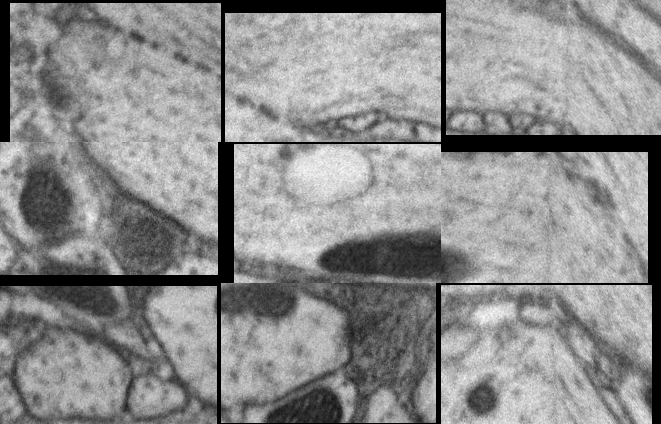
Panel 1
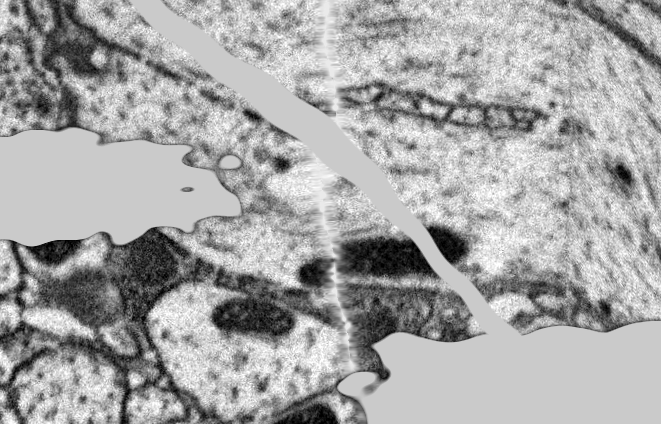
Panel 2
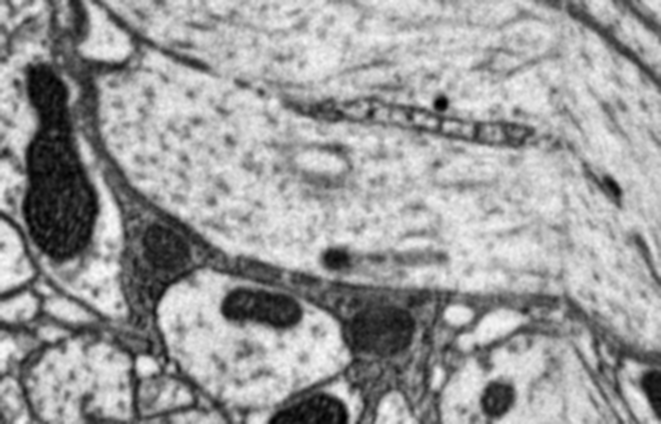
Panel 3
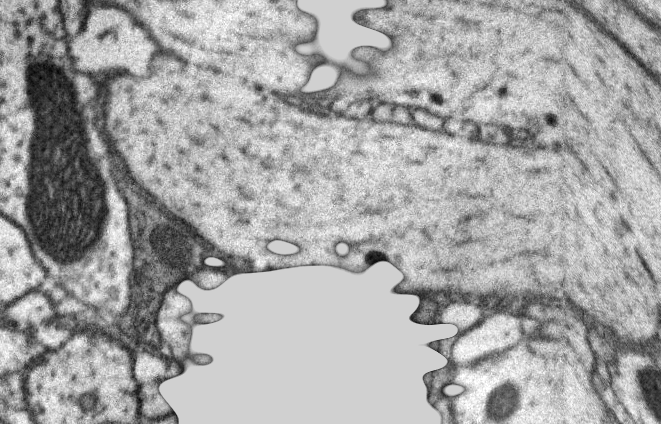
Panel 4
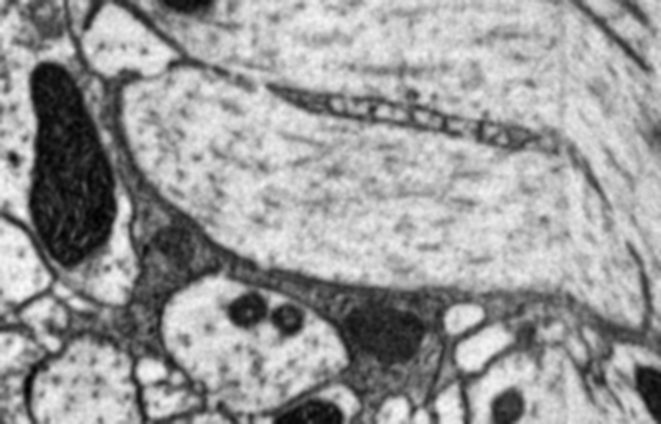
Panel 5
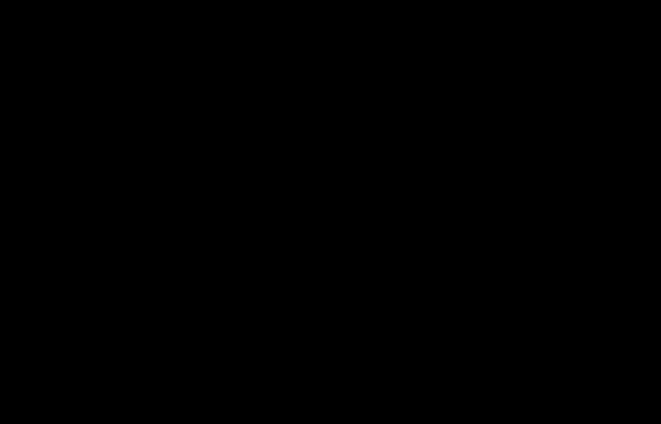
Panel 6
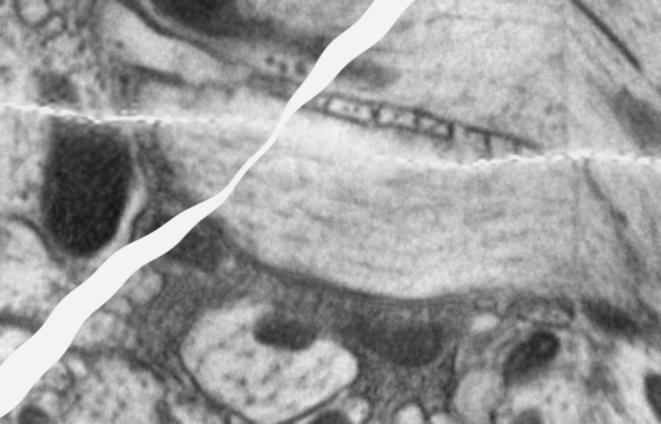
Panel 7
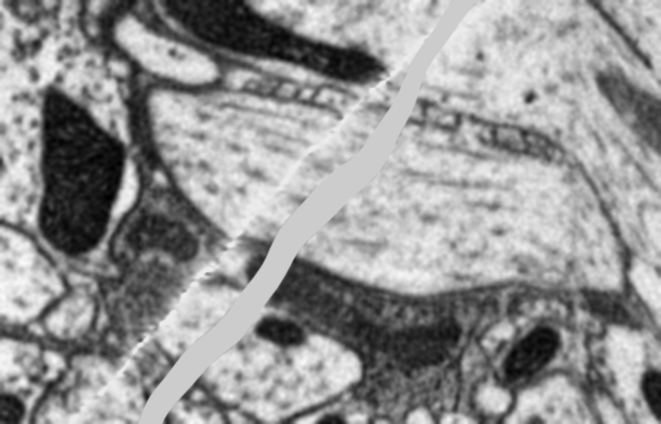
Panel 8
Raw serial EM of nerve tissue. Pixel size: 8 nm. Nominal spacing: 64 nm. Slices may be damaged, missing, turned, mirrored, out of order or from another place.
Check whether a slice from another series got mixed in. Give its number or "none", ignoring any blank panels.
none

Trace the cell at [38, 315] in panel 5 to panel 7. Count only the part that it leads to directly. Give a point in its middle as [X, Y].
[85, 331]

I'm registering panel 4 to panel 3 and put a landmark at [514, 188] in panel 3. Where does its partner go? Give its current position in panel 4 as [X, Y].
[514, 188]

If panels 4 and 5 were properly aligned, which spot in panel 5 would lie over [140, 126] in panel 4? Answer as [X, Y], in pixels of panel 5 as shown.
[140, 126]

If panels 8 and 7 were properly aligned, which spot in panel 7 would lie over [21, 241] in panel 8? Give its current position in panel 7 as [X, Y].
[34, 239]

